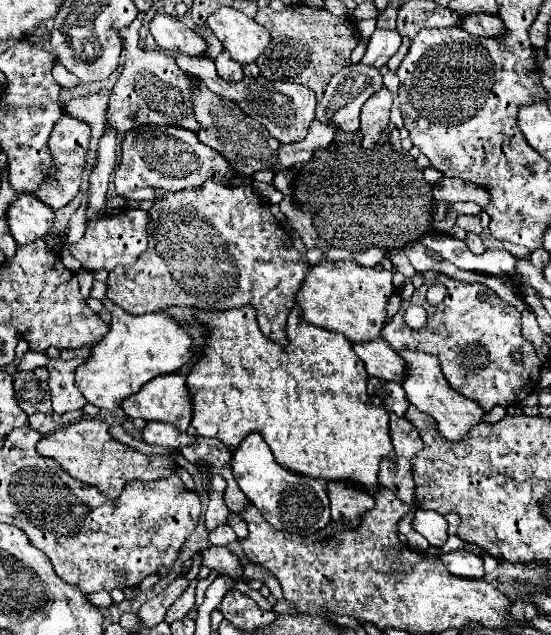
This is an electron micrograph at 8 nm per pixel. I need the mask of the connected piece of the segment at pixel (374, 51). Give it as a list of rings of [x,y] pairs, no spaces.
[[[382,29],[374,31],[362,63],[370,65],[370,67],[376,67],[376,69],[384,67],[388,63],[388,59],[398,51],[400,41],[402,39],[400,39],[398,31],[382,31]]]

